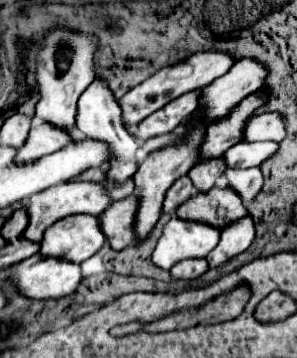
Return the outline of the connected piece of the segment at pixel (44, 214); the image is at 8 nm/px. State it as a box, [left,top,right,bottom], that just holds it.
[25,181,111,241]

